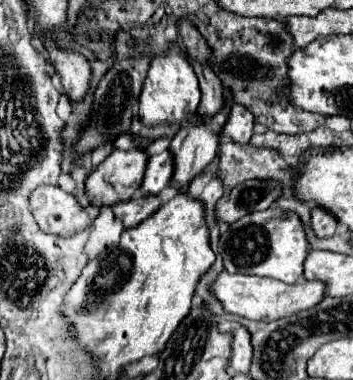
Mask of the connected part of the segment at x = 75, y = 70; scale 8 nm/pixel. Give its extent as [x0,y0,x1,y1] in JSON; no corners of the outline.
[45,38,91,100]

